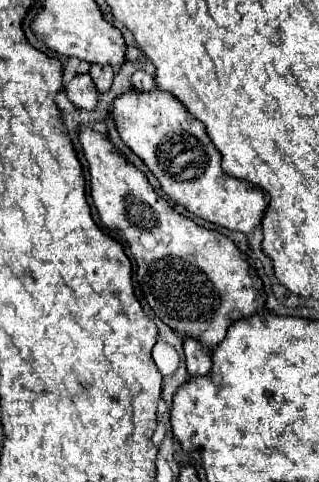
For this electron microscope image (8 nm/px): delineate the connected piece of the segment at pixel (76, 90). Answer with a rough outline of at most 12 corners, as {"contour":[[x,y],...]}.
{"contour":[[89,74],[65,86],[67,98],[81,110],[95,110],[99,92]]}

